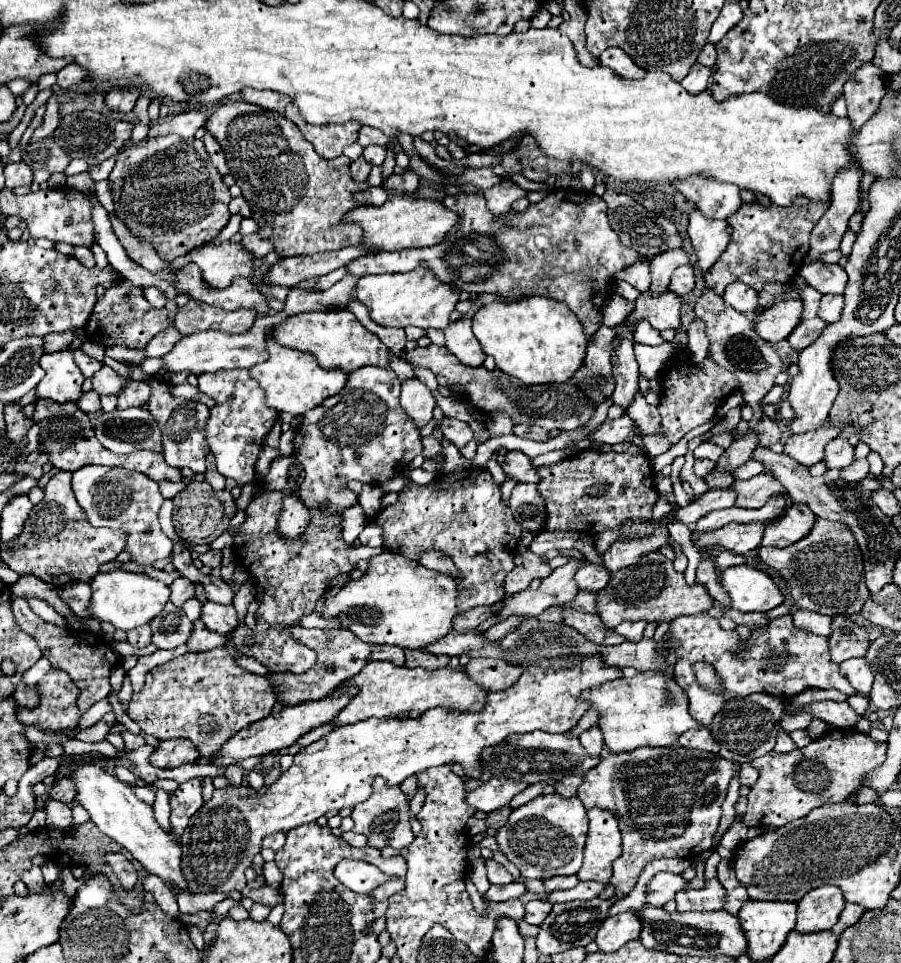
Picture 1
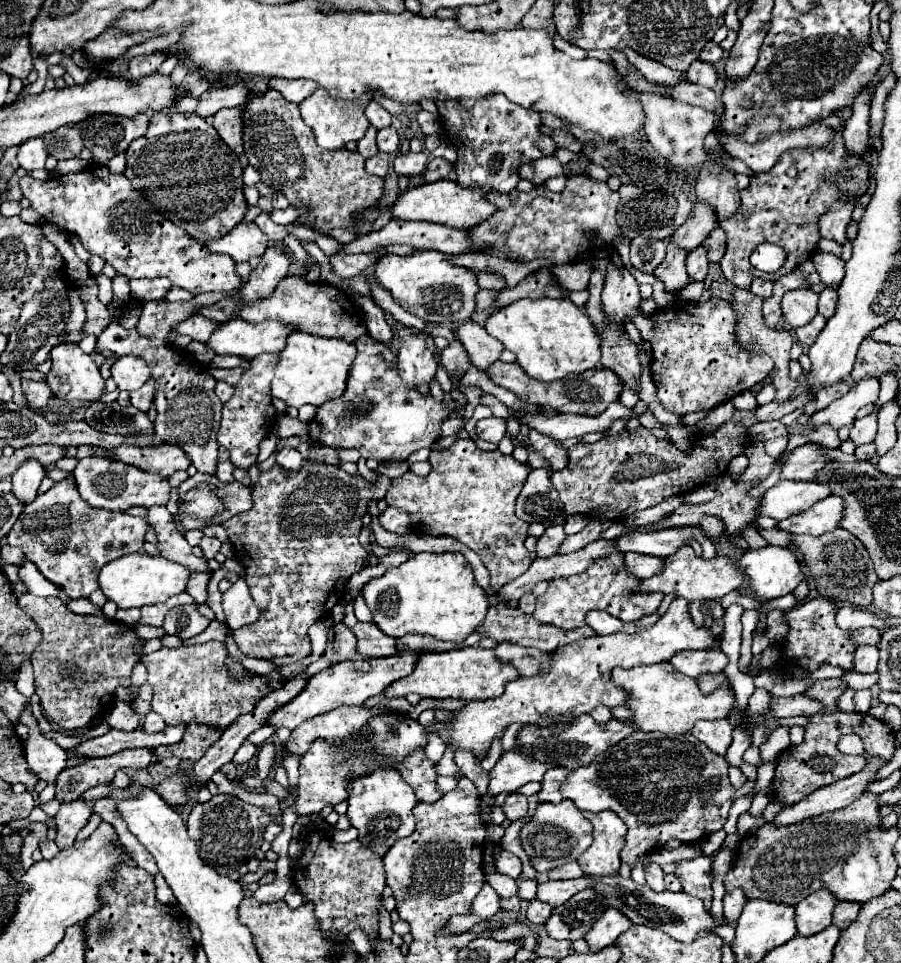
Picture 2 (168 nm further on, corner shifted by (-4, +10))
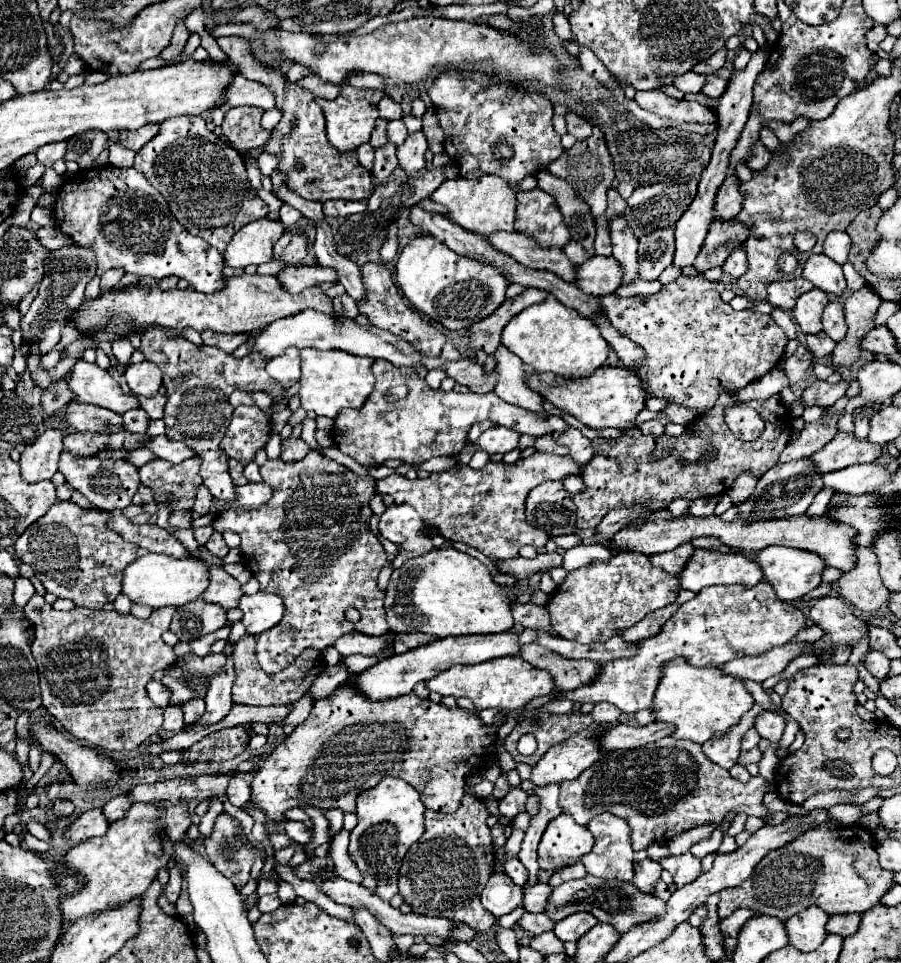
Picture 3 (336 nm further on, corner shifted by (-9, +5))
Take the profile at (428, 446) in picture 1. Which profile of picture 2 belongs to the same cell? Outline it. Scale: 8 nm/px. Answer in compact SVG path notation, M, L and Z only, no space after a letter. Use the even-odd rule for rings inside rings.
M452 417L446 419L441 426L441 436L448 437L456 434L456 431L462 427L462 423L464 423L463 417Z

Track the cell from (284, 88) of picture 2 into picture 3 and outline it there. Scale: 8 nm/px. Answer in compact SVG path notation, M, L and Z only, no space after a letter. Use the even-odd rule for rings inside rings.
M313 74L301 78L299 80L299 86L311 90L317 98L329 98L329 100L337 98L339 92L341 92L341 86L339 84L329 84L329 82L325 82L325 80L321 80L319 76L313 76Z

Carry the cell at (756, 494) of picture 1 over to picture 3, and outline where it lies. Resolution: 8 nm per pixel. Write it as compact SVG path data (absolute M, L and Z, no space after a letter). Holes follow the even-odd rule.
M839 432L825 448L813 454L813 460L817 464L817 470L827 474L855 464L875 462L877 458L881 458L881 454L881 444L869 444L869 440L859 440L853 432Z

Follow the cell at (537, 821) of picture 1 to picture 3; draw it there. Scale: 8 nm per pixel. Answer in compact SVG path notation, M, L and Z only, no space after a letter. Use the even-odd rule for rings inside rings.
M559 814L551 820L539 844L539 866L543 870L561 870L579 862L593 848L593 836L585 826L579 826L569 814Z

